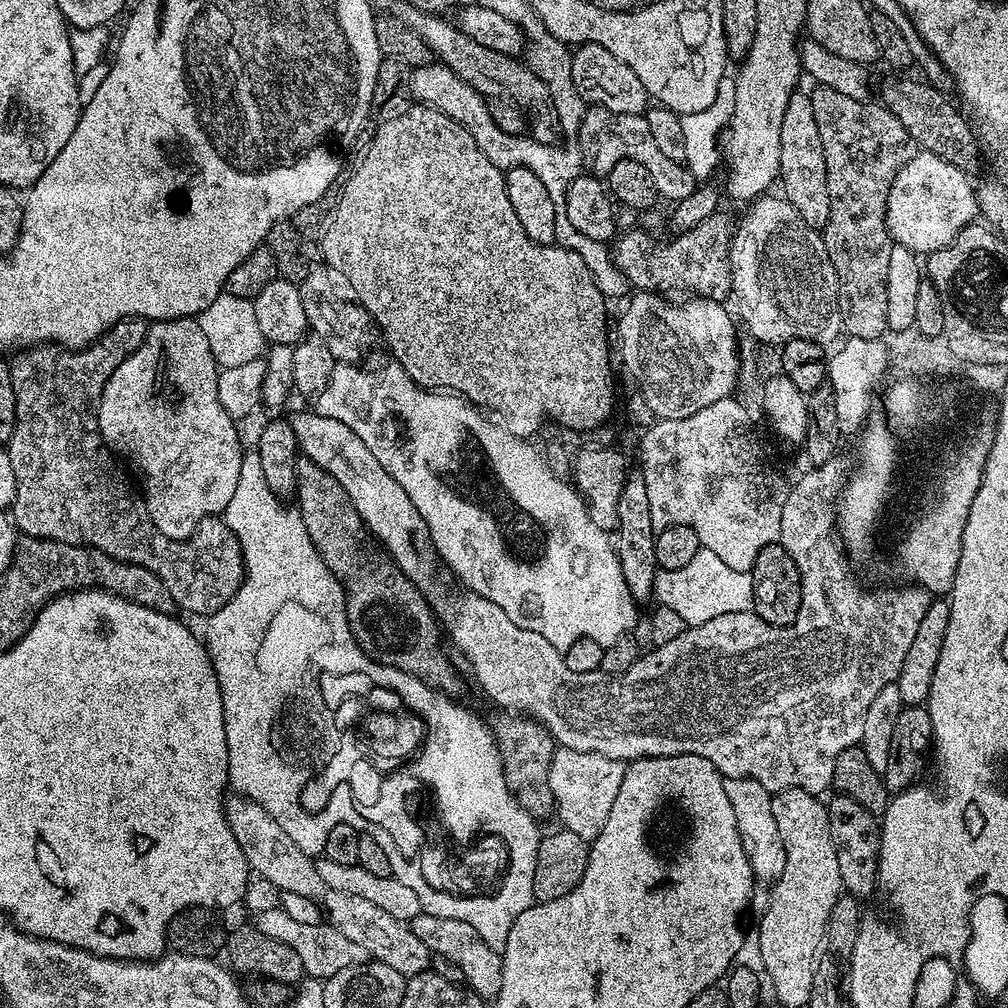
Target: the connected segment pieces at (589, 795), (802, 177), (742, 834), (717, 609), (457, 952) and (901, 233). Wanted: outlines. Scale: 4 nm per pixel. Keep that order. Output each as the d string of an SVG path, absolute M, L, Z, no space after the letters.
M557 747L548 771L548 789L552 791L555 815L560 815L564 823L561 825L578 834L578 838L589 842L595 840L606 818L610 818L610 806L614 806L614 798L618 798L618 786L622 786L625 767L625 761L606 758L602 754Z
M797 90L792 93L790 102L786 104L786 115L782 118L782 158L780 159L780 174L778 177L779 187L784 187L782 191L783 199L798 210L802 222L806 222L810 227L822 230L830 218L830 190L826 182L826 154L822 154L822 138L818 135L818 122L814 122L814 106L811 95L807 91Z
M729 776L725 779L724 785L726 798L730 798L730 806L734 810L738 838L742 838L742 850L746 850L752 875L759 883L761 880L765 886L771 886L782 874L782 866L786 866L786 850L782 834L778 830L778 822L774 822L773 793L766 791L760 783L748 776Z
M700 547L690 564L669 572L657 571L654 600L681 616L685 625L710 622L718 614L753 611L754 586L751 571L732 570L713 551Z
M421 911L410 922L410 927L422 942L435 955L442 958L450 958L462 969L464 984L474 995L479 996L485 1002L496 999L498 990L502 990L502 956L495 952L486 942L482 942L482 934L470 926L470 922L458 922L458 918L438 918L434 914Z
M921 149L913 153L910 162L895 176L890 194L887 196L887 228L893 243L904 245L920 256L948 248L961 230L973 223L980 214L980 198L977 198L966 176L965 169L946 162L944 158L931 154L930 151Z

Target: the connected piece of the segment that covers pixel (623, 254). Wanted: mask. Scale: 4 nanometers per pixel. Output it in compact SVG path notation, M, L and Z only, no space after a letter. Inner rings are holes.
M708 216L698 226L673 235L673 240L665 244L648 232L621 231L610 248L616 269L636 290L672 294L668 292L684 287L696 298L727 301L732 290L732 267L728 255L734 228L731 223L724 224L722 216Z

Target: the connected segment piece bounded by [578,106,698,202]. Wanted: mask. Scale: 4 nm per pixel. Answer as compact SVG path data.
M595 106L587 109L588 113L584 116L584 125L580 128L580 141L578 147L580 155L585 161L592 160L591 171L596 174L606 174L614 166L614 162L619 160L633 160L634 162L642 162L642 166L646 166L646 170L650 170L650 178L654 178L654 186L657 193L661 197L664 196L671 202L679 202L690 198L690 194L696 191L698 181L692 177L693 169L685 166L683 163L678 163L669 160L665 155L658 150L657 143L651 138L650 130L643 115L635 116L634 114L618 114L611 112L605 108L597 108Z

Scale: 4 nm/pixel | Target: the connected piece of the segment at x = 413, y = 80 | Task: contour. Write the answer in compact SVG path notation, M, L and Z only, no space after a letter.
M439 62L424 64L420 68L413 68L410 72L410 89L412 88L417 101L427 104L454 118L460 125L474 138L478 148L490 158L490 162L496 168L507 170L509 168L525 168L534 170L538 174L539 180L548 185L548 180L544 180L544 164L552 164L552 156L544 156L544 152L550 151L553 145L540 144L537 140L529 138L527 135L514 136L508 131L498 127L497 122L492 118L492 114L481 95L483 93L468 83L462 82L449 68Z

